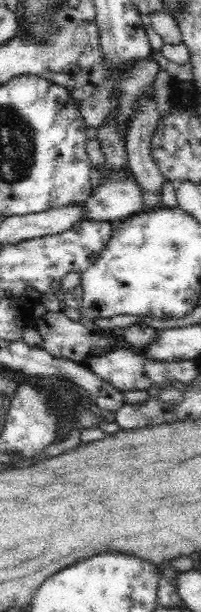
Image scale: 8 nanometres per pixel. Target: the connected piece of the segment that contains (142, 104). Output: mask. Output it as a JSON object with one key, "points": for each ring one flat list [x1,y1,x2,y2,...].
{"points":[[144,96,143,99,137,99,135,101,135,113,133,116,132,125,129,132,125,137,124,150,126,151,126,163,128,168,135,178,137,178,137,184,143,188,143,203,147,210,158,210,163,208,164,205,159,204,161,197,158,196,161,193,161,184,164,177,163,172,159,170,155,158,151,155,151,139,156,135,156,129,158,127,158,120,160,119,159,113,155,109,153,96]]}

